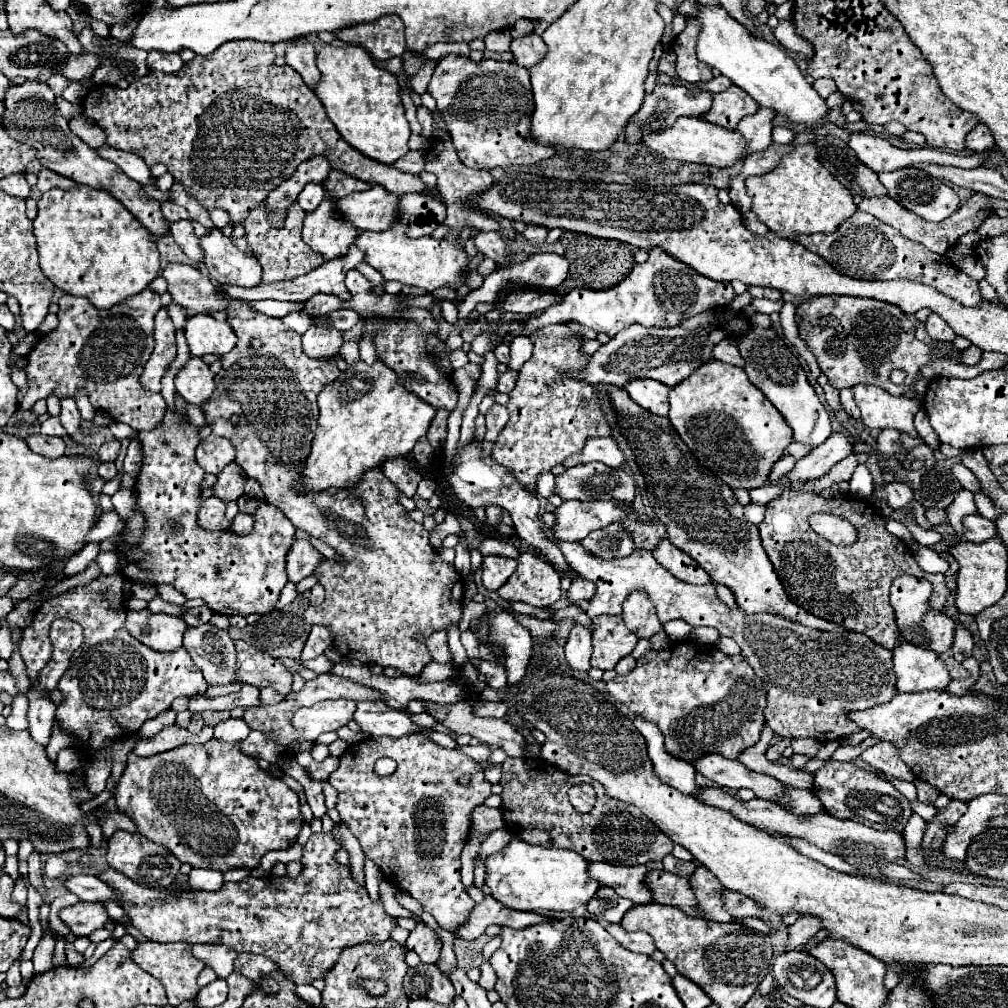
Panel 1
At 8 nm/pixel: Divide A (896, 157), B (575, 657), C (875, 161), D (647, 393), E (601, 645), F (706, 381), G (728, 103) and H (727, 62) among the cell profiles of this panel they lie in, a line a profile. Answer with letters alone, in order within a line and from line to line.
A C
B
D
E
F
G
H

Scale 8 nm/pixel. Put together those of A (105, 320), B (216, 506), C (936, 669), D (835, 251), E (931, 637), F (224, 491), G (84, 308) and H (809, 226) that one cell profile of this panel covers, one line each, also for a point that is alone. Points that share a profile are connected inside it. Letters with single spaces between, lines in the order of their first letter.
A G
B
C
D
E
F
H

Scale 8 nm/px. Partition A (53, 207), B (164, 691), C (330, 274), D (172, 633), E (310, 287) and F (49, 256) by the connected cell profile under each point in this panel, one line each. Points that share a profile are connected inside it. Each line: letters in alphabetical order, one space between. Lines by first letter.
A F
B
C E
D

